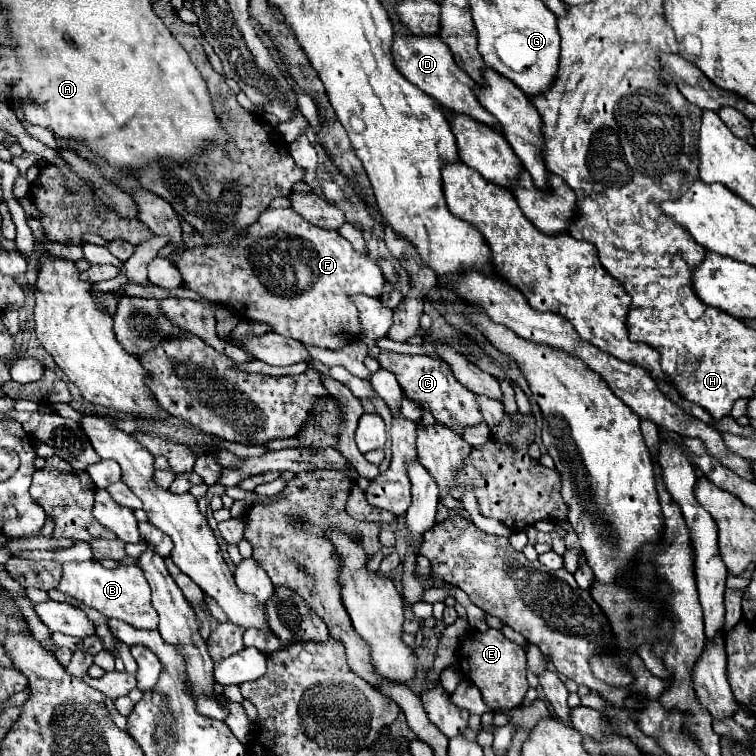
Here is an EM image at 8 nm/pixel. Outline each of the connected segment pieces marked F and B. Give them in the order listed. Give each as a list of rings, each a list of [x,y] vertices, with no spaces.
[[[273,208],[263,212],[263,216],[235,244],[213,244],[185,250],[177,258],[177,264],[185,286],[203,298],[219,306],[233,308],[237,314],[249,320],[265,322],[281,336],[327,350],[339,350],[347,346],[349,342],[357,340],[357,334],[361,332],[359,310],[353,304],[353,294],[381,298],[385,286],[383,272],[369,258],[367,248],[363,252],[355,252],[353,246],[335,230],[311,226],[311,222],[299,218],[299,214],[295,214],[291,208]]]
[[[83,560],[83,562],[65,562],[63,564],[63,578],[57,586],[59,592],[77,598],[79,602],[99,610],[107,618],[119,618],[135,628],[155,630],[159,618],[151,604],[151,590],[139,566],[119,566],[117,570],[103,568],[97,560]]]

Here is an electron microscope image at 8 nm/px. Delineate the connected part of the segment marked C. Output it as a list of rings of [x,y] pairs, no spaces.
[[[381,350],[377,360],[379,360],[381,368],[387,368],[397,376],[397,382],[403,388],[403,394],[409,400],[413,400],[419,406],[427,406],[431,410],[433,418],[439,424],[455,430],[455,434],[463,436],[465,428],[477,426],[477,424],[483,422],[483,414],[481,414],[479,402],[477,402],[477,394],[467,390],[463,384],[459,384],[453,376],[451,368],[447,366],[447,362],[443,362],[441,358],[437,358],[437,356],[395,354],[395,352],[389,352],[389,350]]]

